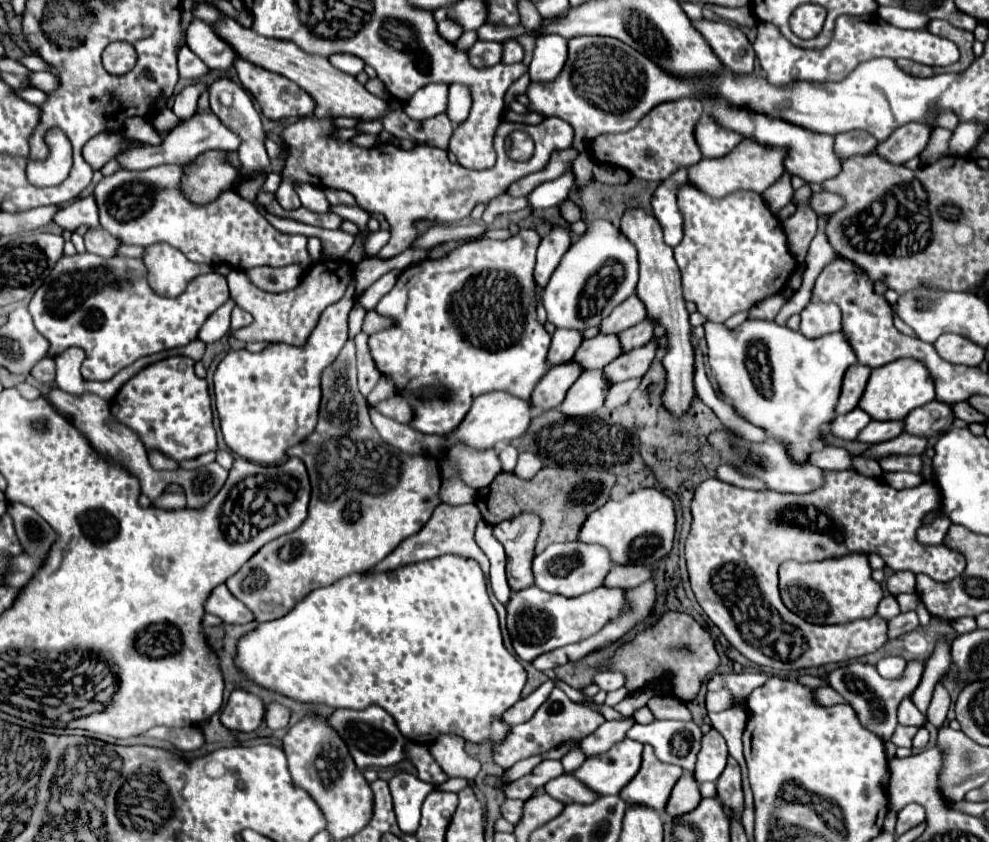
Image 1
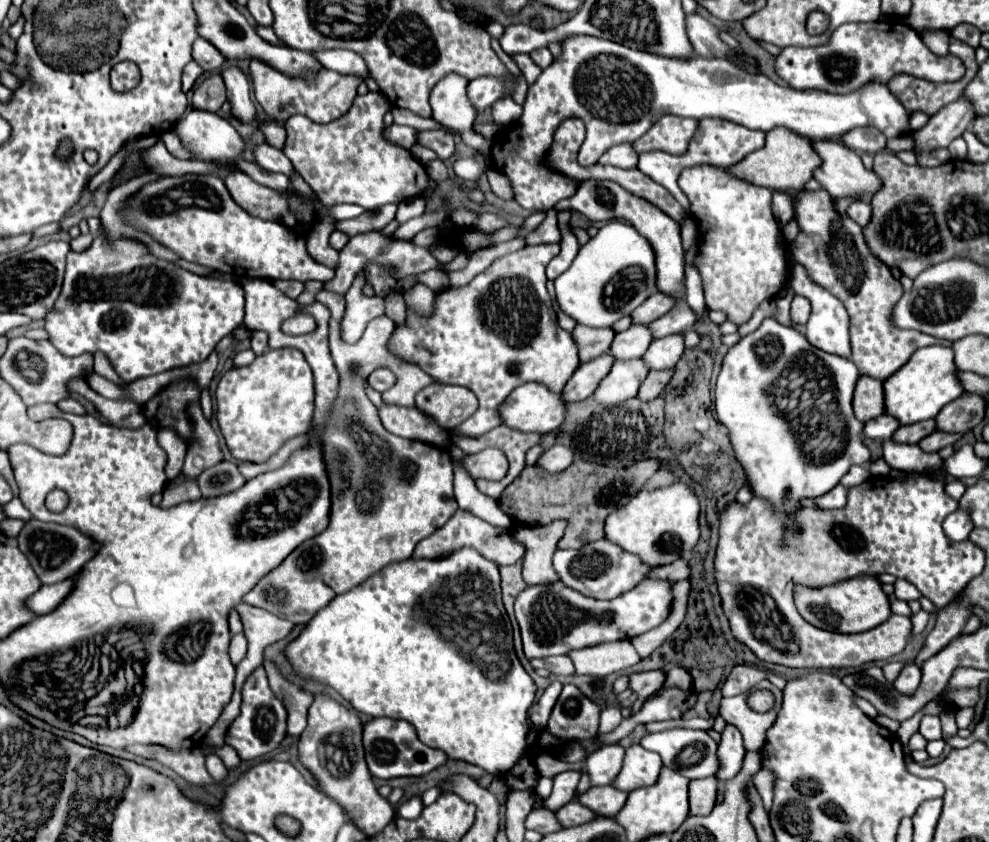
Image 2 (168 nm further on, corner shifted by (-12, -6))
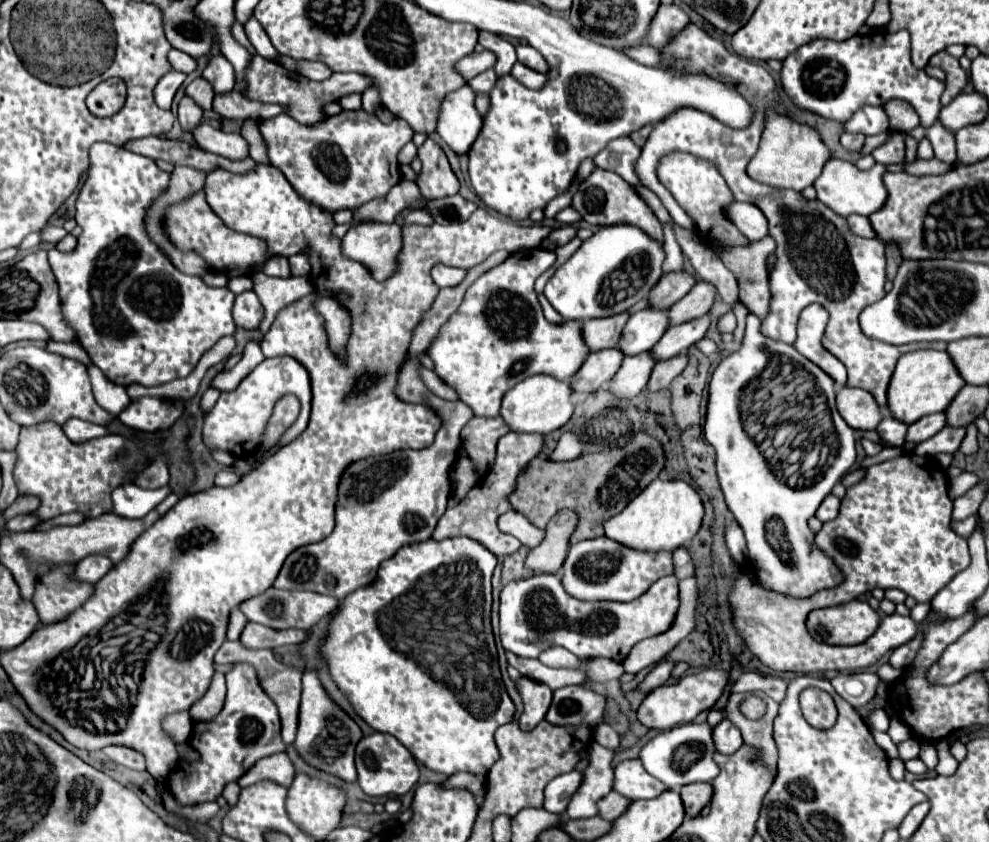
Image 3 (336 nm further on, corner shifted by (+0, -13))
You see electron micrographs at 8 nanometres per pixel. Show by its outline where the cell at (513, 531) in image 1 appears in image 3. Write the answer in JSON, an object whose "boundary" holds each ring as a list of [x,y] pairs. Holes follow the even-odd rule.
{"boundary":[[[570,509],[558,511],[546,527],[544,541],[538,547],[530,549],[526,567],[532,569],[534,573],[558,573],[568,555],[570,537],[572,531],[576,529],[576,523],[578,515],[574,511]]]}

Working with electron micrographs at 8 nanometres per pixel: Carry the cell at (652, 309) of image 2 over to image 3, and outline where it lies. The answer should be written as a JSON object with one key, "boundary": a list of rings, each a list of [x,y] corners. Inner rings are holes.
{"boundary":[[[686,269],[682,271],[670,271],[660,277],[656,287],[650,291],[650,307],[656,309],[668,309],[676,301],[680,301],[694,285],[698,283],[698,277]]]}

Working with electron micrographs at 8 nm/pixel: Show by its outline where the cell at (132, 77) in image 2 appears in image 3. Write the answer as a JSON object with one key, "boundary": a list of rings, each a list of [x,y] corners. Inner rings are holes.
{"boundary":[[[106,79],[92,89],[92,93],[86,99],[86,105],[96,117],[110,117],[116,111],[120,111],[120,107],[124,107],[124,99],[126,99],[124,81]]]}

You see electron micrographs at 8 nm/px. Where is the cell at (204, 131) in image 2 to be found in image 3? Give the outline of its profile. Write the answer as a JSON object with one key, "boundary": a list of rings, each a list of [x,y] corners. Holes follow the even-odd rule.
{"boundary":[[[184,97],[178,105],[178,119],[184,131],[192,131],[202,119],[202,109],[190,97]]]}

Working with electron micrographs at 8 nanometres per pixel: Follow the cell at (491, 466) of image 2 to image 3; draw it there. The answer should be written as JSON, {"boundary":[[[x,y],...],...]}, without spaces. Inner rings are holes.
{"boundary":[[[472,417],[462,429],[464,449],[468,457],[476,463],[480,473],[492,467],[496,455],[496,443],[506,433],[510,433],[510,429],[502,417],[492,417],[492,419]]]}

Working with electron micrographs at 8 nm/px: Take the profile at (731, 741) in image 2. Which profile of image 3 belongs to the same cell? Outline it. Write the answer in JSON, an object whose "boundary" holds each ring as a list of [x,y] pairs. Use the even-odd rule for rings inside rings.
{"boundary":[[[722,719],[714,727],[714,743],[716,743],[716,751],[730,755],[732,751],[738,751],[744,745],[744,739],[740,735],[740,729],[736,729],[732,721]]]}

